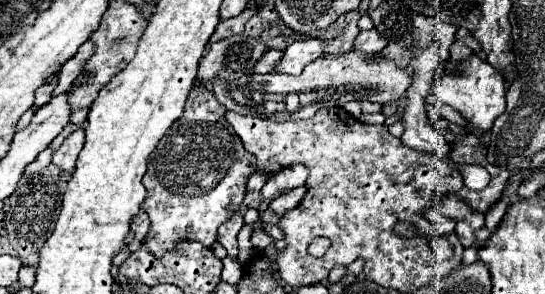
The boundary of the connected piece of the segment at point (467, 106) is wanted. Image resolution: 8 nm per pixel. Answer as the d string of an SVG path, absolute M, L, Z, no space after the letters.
M470 54L462 62L466 62L466 66L462 66L462 74L444 74L432 84L432 94L436 94L442 104L450 104L452 108L456 108L470 122L466 128L468 132L490 130L494 120L506 110L504 74L494 66L488 66L488 62L482 60L478 54Z

